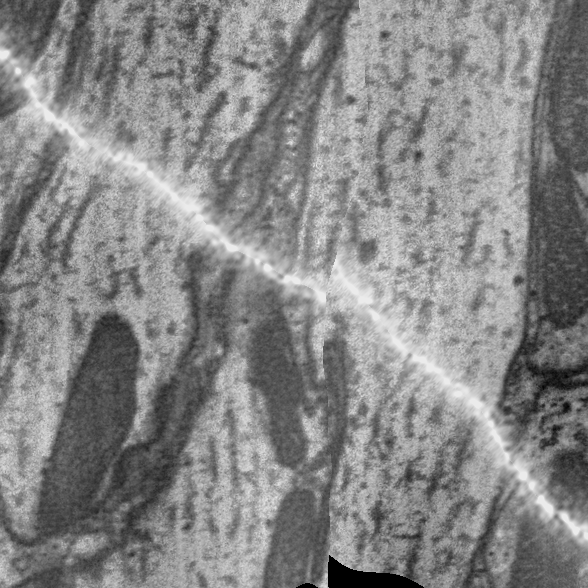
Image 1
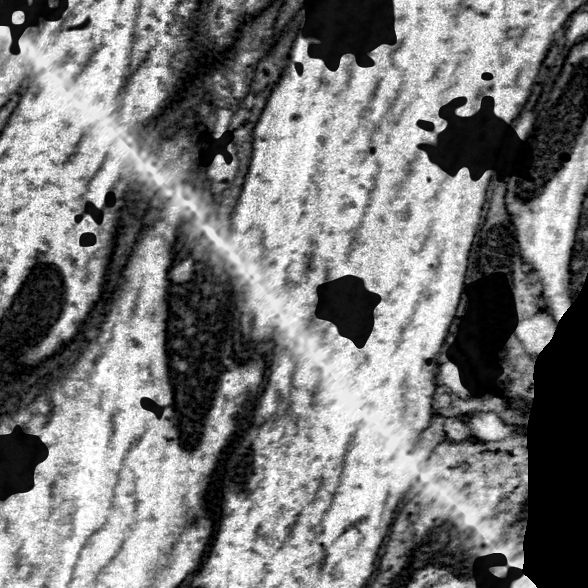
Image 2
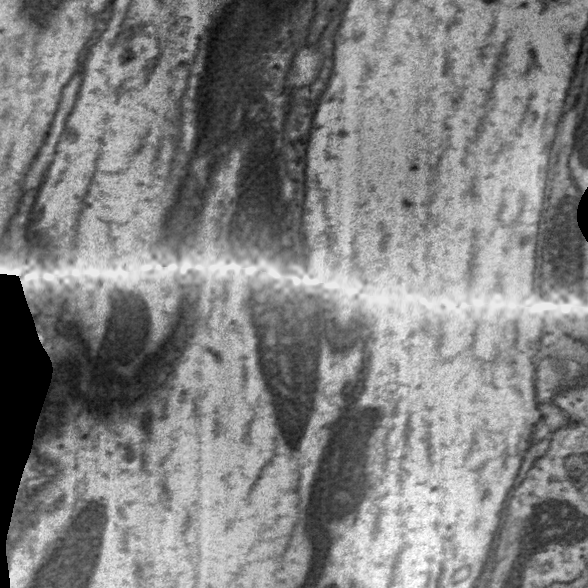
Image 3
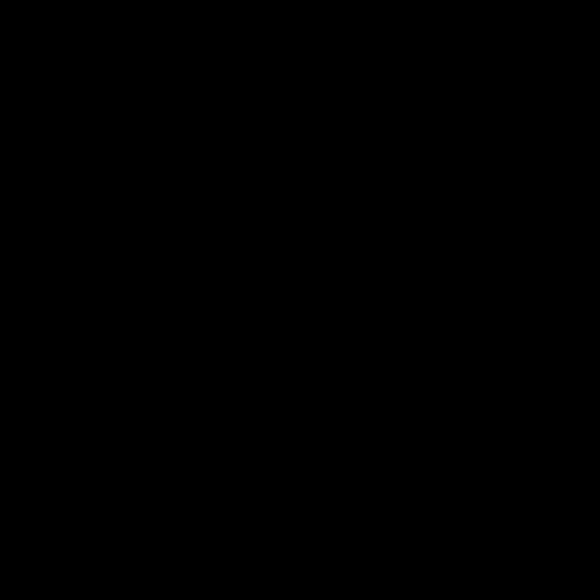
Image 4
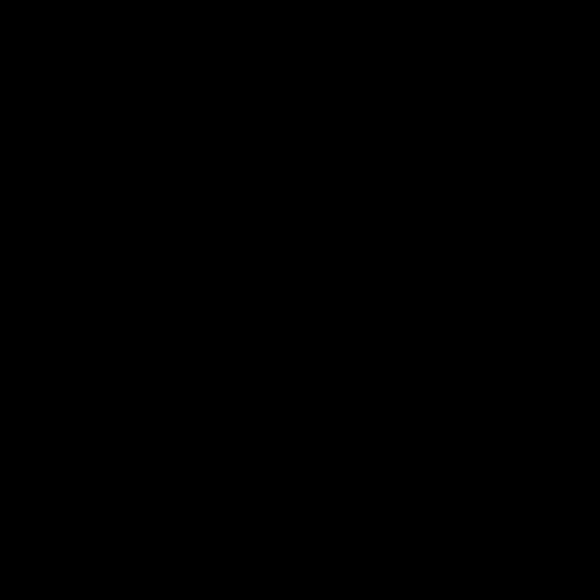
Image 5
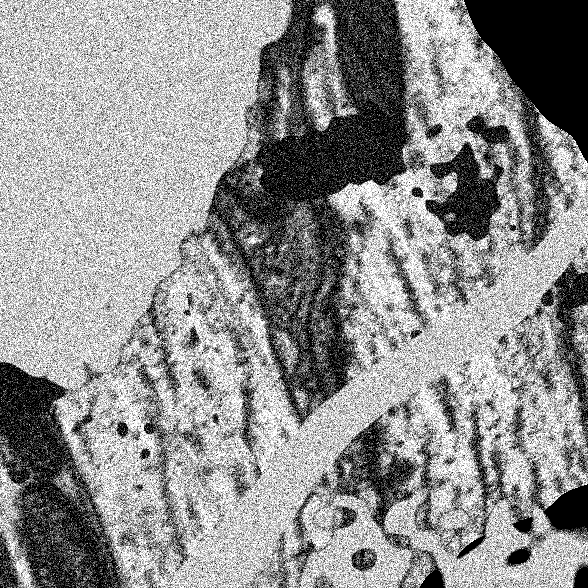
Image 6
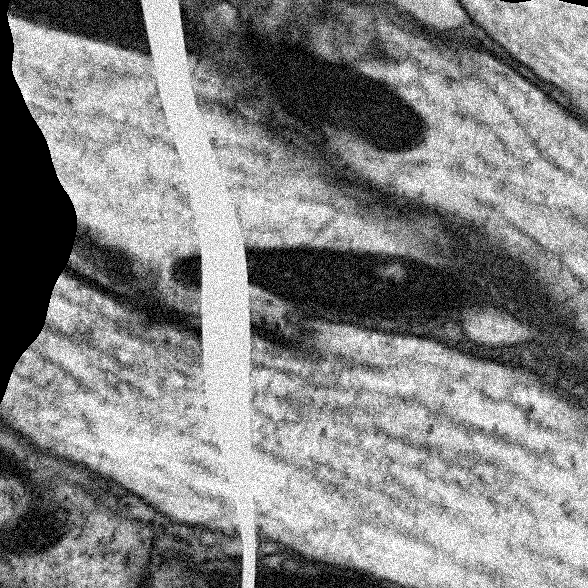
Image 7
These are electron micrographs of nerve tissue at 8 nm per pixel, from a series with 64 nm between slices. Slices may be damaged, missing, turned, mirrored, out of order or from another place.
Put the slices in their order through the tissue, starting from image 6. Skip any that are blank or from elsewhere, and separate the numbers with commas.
6, 1, 7, 2, 3

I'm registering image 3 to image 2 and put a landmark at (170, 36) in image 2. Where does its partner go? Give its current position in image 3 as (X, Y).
(212, 69)

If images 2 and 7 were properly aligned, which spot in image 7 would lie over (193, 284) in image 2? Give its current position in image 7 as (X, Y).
(383, 281)

